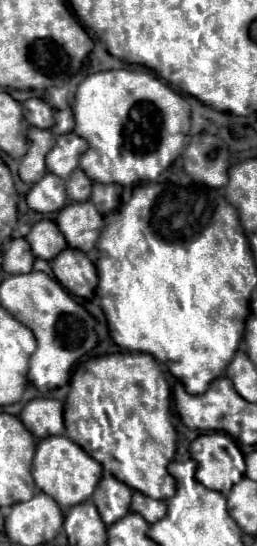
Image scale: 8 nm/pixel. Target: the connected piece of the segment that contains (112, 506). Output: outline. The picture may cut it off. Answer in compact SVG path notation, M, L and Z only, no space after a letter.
M104 473L102 481L98 483L98 489L94 491L92 503L96 505L102 521L106 525L112 525L130 511L130 497L132 489L128 485L118 481L114 475Z

